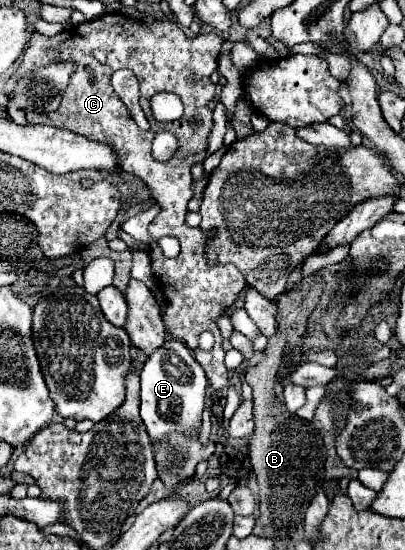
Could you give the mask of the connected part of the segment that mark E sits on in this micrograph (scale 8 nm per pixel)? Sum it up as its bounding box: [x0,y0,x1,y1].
[141,340,207,440]

